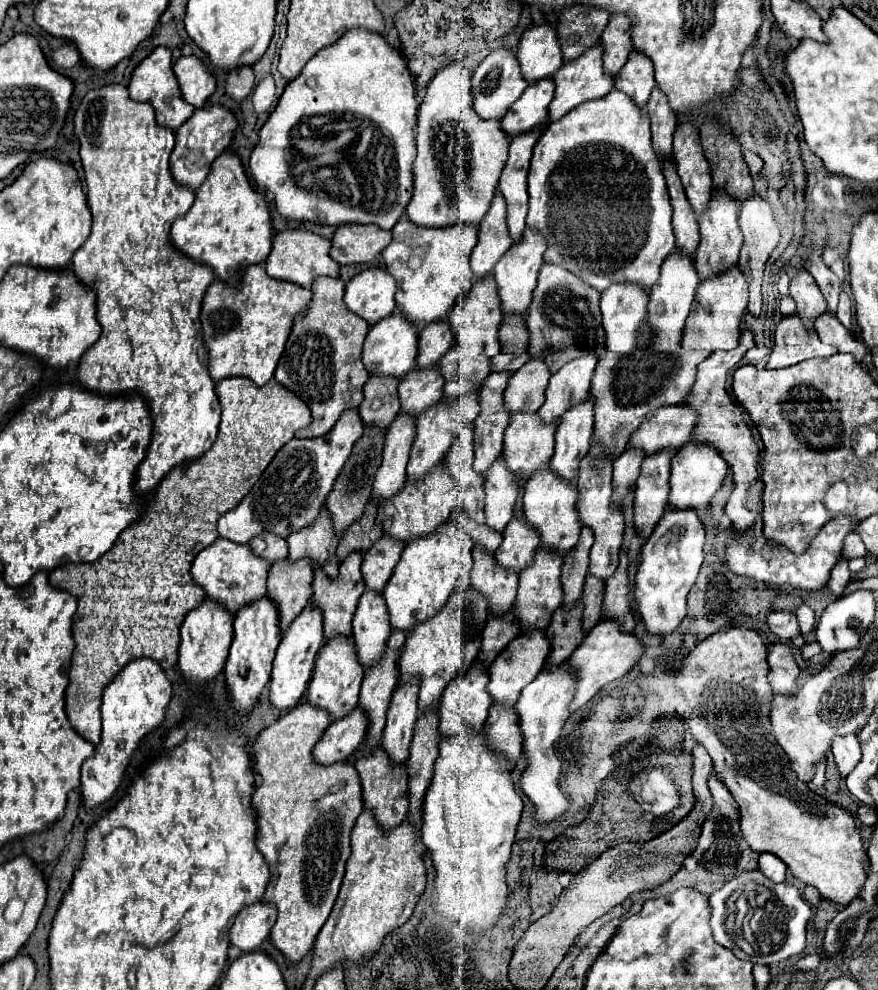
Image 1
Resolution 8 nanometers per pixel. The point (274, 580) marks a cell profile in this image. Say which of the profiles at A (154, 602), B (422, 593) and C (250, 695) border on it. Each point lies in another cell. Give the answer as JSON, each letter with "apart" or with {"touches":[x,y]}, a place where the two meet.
{"A":"apart","B":"apart","C":{"touches":[278,611]}}

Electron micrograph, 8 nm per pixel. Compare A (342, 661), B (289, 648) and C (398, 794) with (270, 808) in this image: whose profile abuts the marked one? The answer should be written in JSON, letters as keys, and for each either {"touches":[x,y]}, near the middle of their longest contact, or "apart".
{"A":{"touches":[319,707]},"B":{"touches":[293,706]},"C":{"touches":[360,786]}}

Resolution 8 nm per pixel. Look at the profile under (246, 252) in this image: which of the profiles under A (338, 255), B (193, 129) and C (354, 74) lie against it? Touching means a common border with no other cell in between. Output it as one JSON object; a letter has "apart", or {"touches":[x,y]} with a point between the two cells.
{"A":"apart","B":{"touches":[210,169]},"C":{"touches":[254,183]}}

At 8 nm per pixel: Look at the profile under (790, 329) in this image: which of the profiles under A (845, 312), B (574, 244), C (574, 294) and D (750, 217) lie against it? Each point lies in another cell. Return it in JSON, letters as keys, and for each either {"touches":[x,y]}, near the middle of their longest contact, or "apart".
{"A":"apart","B":"apart","C":"apart","D":"apart"}

